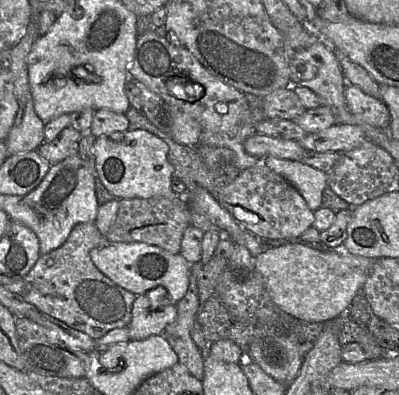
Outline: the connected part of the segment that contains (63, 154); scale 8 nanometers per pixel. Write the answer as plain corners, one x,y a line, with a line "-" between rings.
69,125
68,127
62,130
62,132
56,139
50,142
44,142
40,145
38,150
33,151
38,151
39,155
46,162
48,162
50,165
55,165
70,156
78,154
82,135
83,134
81,132

